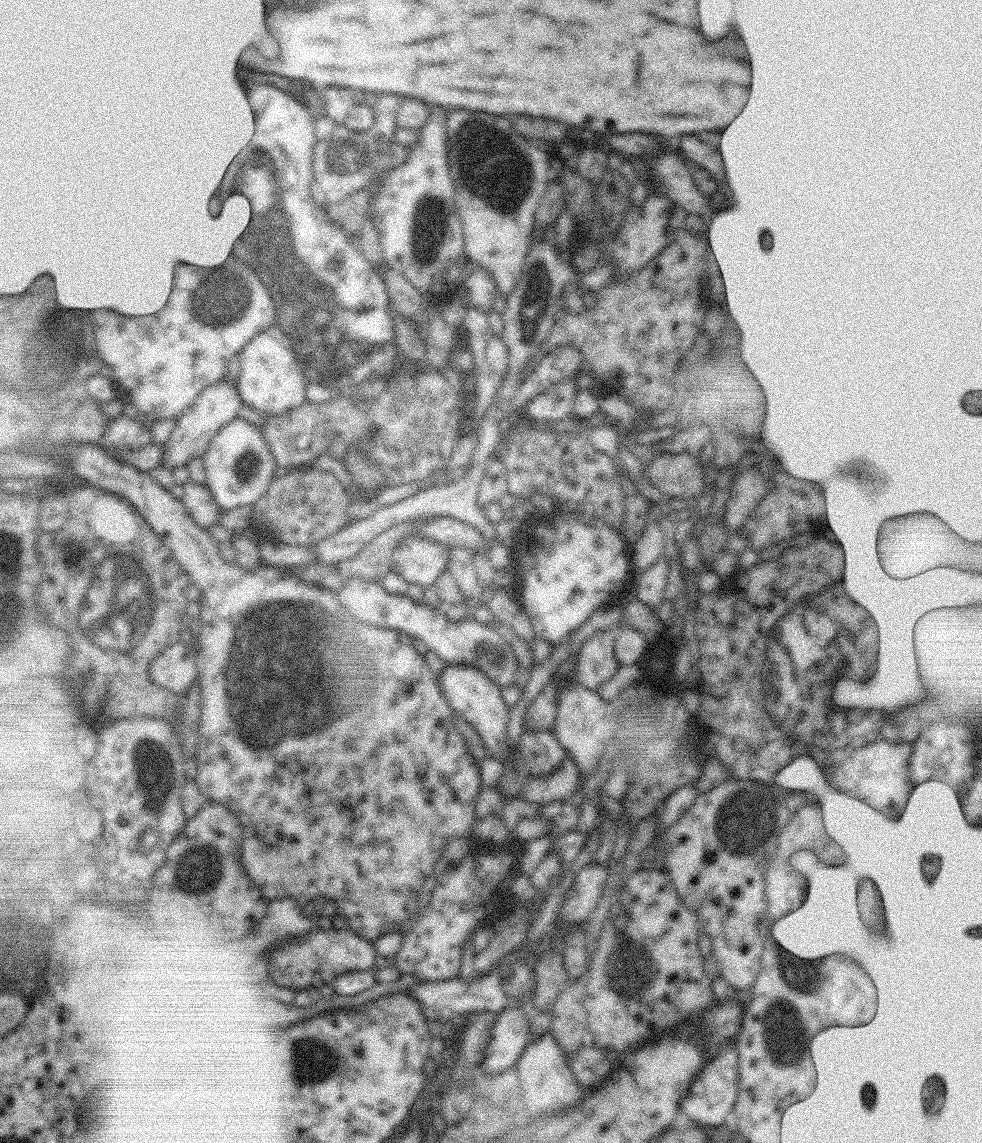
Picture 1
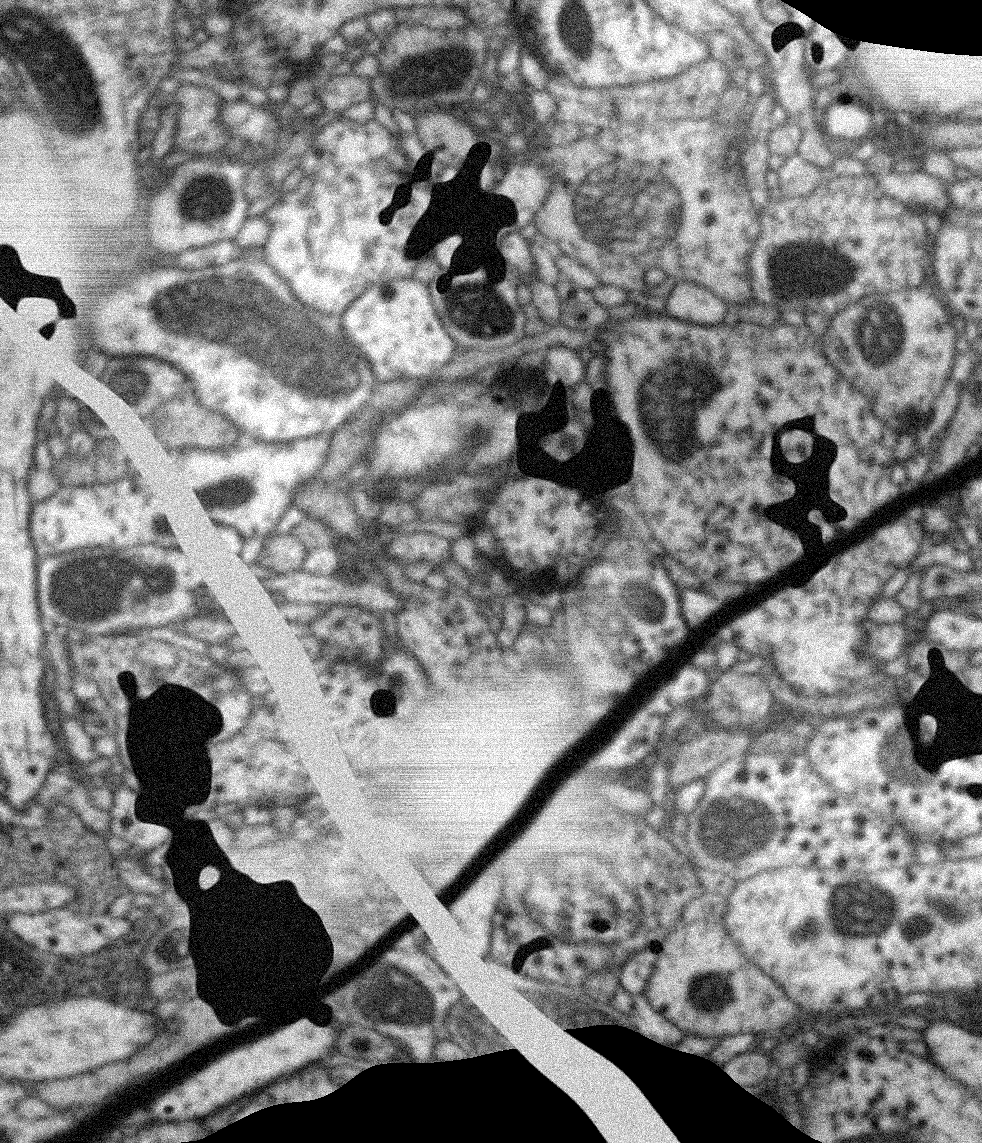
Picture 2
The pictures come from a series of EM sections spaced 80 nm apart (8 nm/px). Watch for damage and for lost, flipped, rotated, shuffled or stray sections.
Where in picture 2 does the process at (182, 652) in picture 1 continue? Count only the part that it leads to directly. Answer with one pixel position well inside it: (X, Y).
(693, 302)

